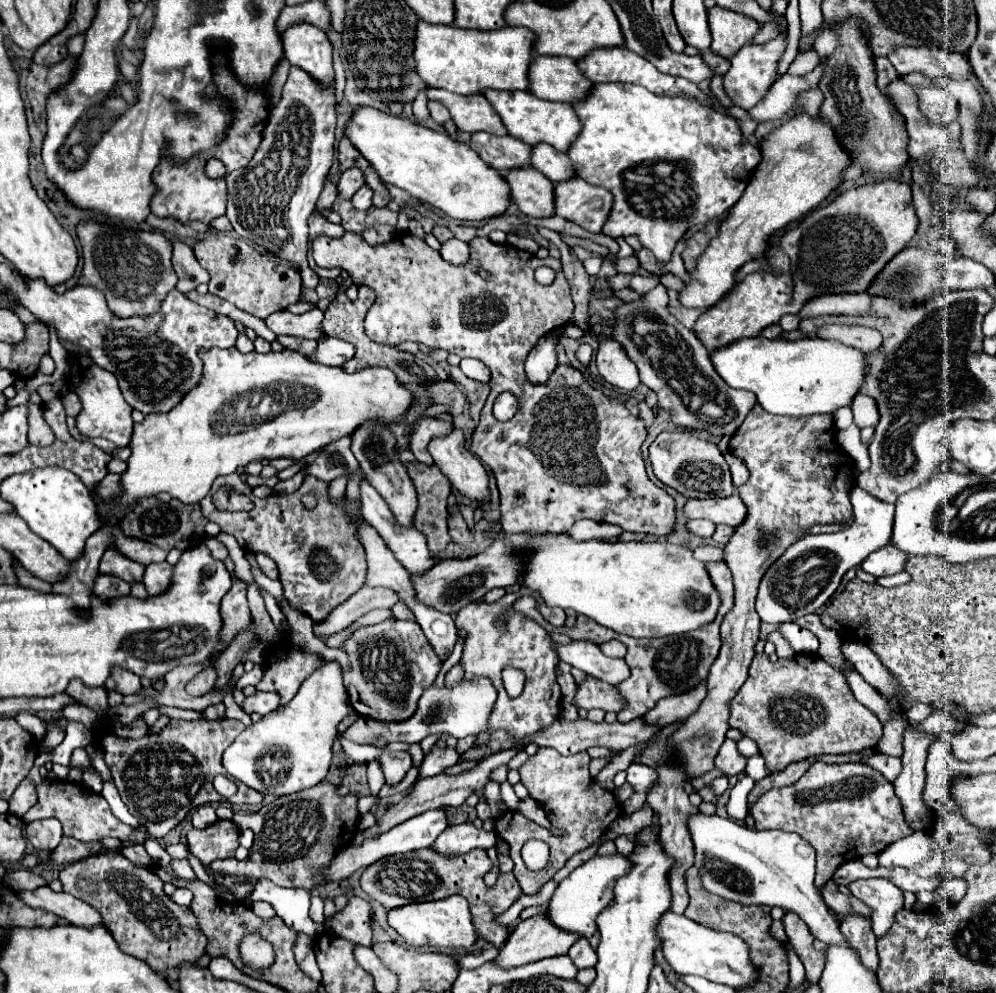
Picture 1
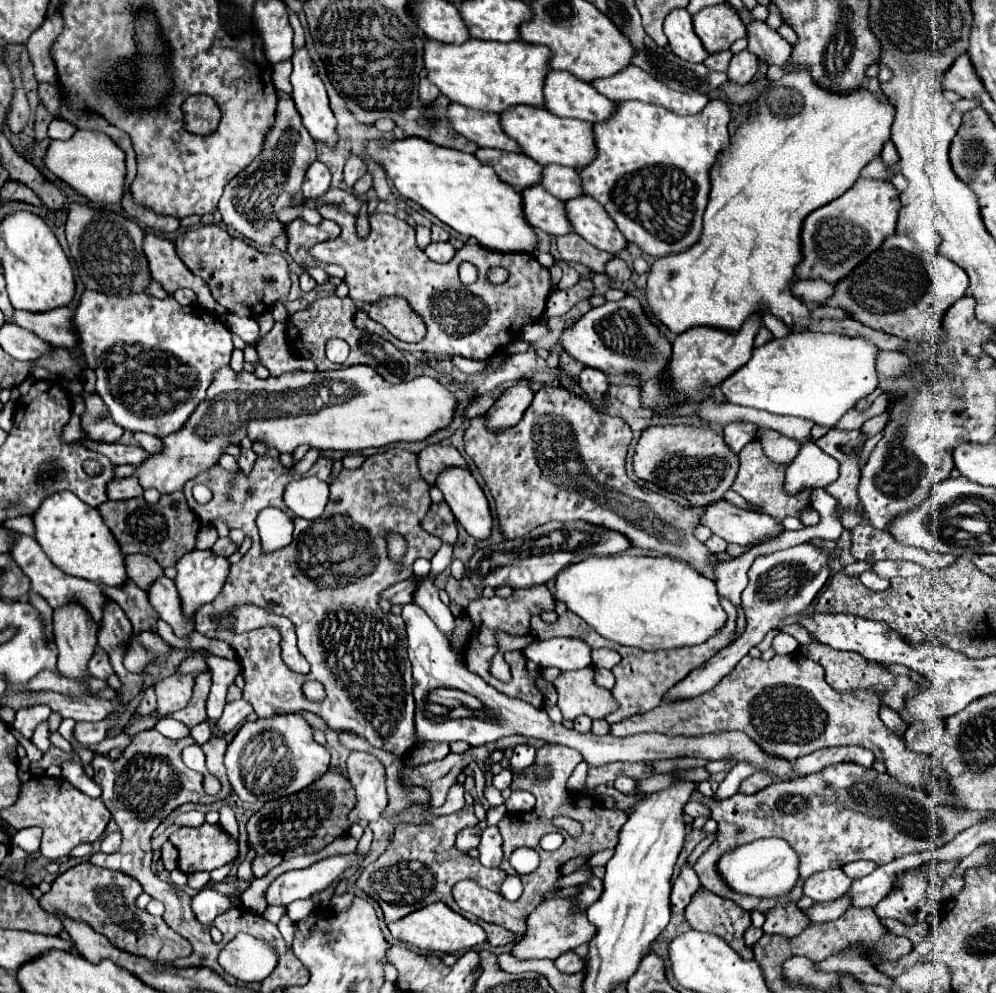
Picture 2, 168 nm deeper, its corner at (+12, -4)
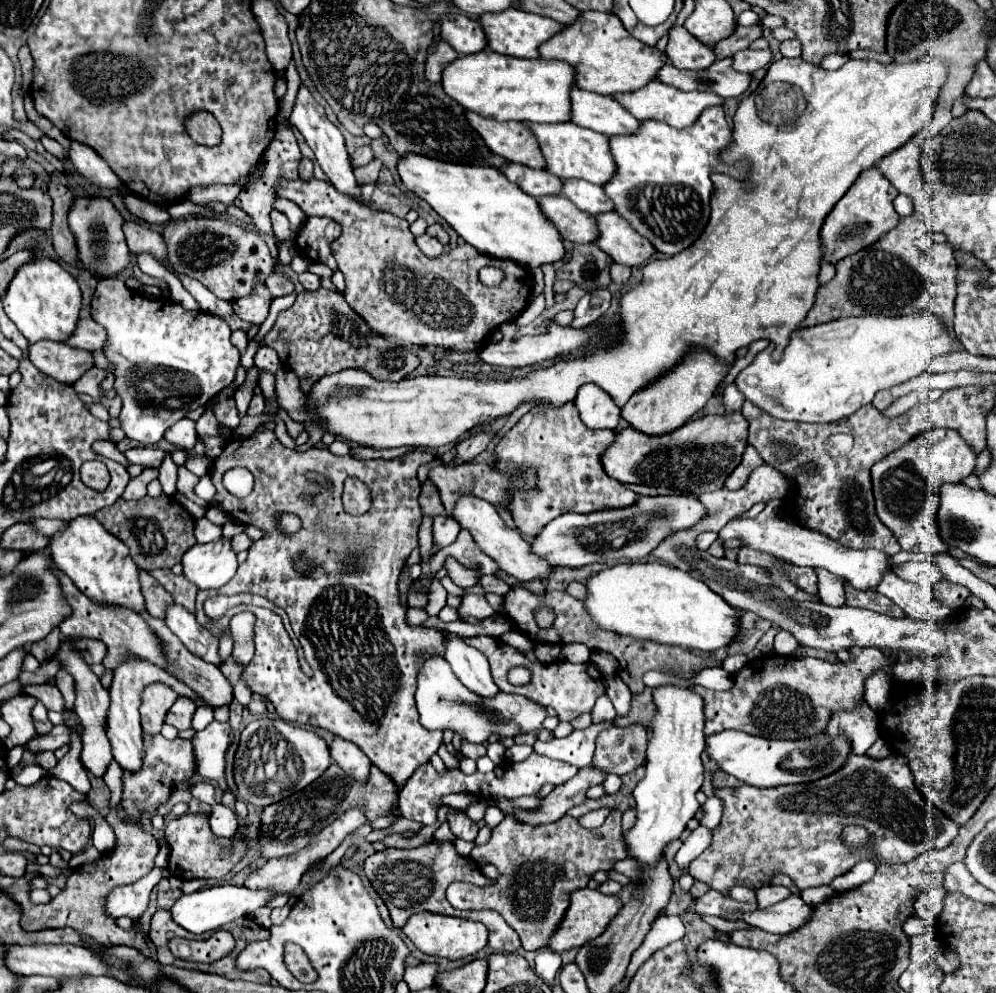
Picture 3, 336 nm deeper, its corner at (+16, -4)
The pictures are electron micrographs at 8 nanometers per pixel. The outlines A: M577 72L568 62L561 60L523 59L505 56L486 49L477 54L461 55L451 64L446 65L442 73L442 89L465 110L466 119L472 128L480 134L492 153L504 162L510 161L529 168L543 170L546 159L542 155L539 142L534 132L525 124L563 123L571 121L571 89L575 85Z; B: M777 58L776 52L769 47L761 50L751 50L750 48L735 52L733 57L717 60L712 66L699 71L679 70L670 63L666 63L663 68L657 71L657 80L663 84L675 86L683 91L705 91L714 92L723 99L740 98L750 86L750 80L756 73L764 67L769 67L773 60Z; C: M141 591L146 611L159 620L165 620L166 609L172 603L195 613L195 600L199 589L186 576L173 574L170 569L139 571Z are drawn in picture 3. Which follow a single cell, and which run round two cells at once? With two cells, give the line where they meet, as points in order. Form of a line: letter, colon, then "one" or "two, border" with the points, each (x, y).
A: two, border (467, 111), (473, 111), (497, 121), (513, 120), (524, 123)
B: two, border (733, 57), (732, 66), (735, 69), (749, 72), (752, 75)
C: two, border (149, 571), (162, 587), (174, 602)

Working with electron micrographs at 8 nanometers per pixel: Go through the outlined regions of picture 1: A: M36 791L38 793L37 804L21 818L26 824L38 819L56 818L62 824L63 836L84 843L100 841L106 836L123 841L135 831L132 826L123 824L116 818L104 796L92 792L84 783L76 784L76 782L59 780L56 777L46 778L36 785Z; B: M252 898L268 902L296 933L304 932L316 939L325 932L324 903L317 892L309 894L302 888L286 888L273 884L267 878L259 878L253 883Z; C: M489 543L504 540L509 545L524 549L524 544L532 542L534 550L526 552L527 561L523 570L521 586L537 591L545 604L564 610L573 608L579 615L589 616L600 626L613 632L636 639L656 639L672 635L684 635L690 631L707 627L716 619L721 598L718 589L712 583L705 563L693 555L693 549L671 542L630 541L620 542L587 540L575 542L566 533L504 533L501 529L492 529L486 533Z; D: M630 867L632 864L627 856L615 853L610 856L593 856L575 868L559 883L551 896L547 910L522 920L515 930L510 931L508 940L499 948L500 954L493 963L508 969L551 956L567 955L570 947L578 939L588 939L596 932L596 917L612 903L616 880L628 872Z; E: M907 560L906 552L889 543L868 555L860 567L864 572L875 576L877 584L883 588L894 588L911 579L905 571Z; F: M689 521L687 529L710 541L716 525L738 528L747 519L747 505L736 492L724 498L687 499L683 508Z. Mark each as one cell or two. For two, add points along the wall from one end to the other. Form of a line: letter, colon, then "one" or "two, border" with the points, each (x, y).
A: one
B: two, border (311, 894), (308, 914), (315, 922), (324, 925)
C: one
D: two, border (546, 910), (548, 918), (558, 927), (578, 933), (581, 936)
E: two, border (904, 571), (879, 576), (876, 579)
F: two, border (689, 519), (704, 518), (710, 520), (715, 525)

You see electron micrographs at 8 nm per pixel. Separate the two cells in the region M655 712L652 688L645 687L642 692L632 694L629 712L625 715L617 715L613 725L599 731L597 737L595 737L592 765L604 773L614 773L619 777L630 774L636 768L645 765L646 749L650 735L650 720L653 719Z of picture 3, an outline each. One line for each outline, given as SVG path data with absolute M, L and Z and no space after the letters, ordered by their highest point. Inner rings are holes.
M645 687L642 692L632 694L629 712L625 715L617 715L613 721L613 725L624 727L639 722L639 724L649 727L650 720L653 719L655 712L653 689Z
M635 722L628 726L610 725L595 737L592 765L619 777L645 765L649 727Z

